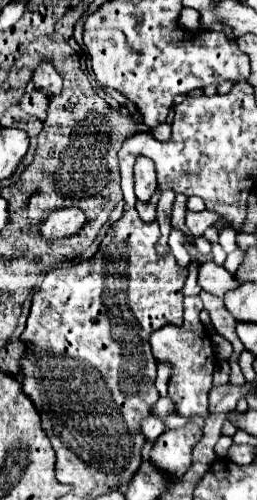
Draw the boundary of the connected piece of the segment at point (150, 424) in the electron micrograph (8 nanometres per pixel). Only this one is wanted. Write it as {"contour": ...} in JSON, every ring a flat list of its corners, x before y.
{"contour":[[149,417,149,419,145,419,145,425,141,425,141,431,145,433,147,441,153,443,153,441,165,431,165,425,163,425,163,421,159,421,157,417]]}

